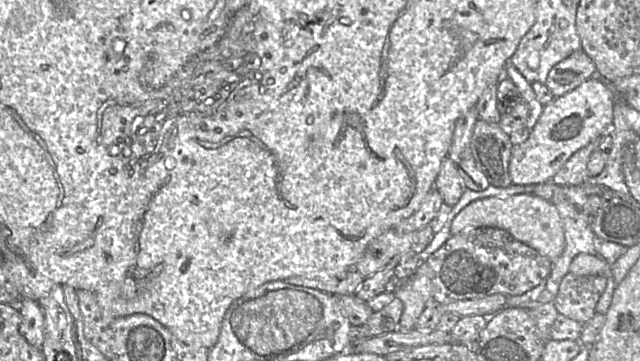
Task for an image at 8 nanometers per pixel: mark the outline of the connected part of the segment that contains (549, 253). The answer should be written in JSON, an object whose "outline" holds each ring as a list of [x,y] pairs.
{"outline":[[[516,194],[505,198],[488,197],[468,204],[453,220],[451,235],[467,228],[491,227],[510,233],[516,240],[555,261],[565,248],[564,228],[557,208],[532,194]]]}

